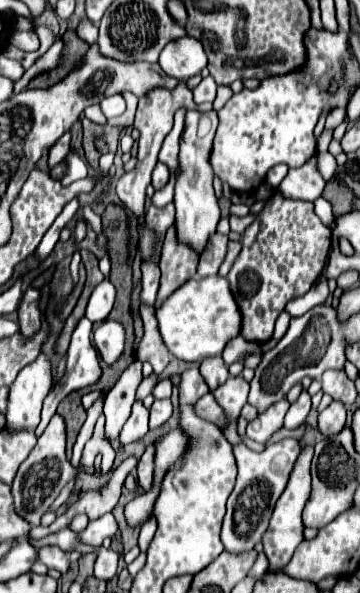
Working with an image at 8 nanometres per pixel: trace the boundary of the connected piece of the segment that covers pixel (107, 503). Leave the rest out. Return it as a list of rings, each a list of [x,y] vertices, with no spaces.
[[[127,458],[125,462],[121,462],[119,468],[115,468],[111,472],[111,480],[107,484],[107,488],[103,488],[101,492],[87,492],[81,500],[77,500],[75,504],[71,504],[67,508],[67,512],[63,516],[59,516],[51,526],[37,526],[29,530],[29,538],[31,540],[39,540],[51,532],[59,532],[63,528],[69,528],[71,518],[75,518],[77,514],[87,514],[89,520],[97,520],[103,514],[111,512],[113,506],[117,504],[119,496],[121,496],[121,486],[127,478],[127,474],[137,466],[135,458]]]

